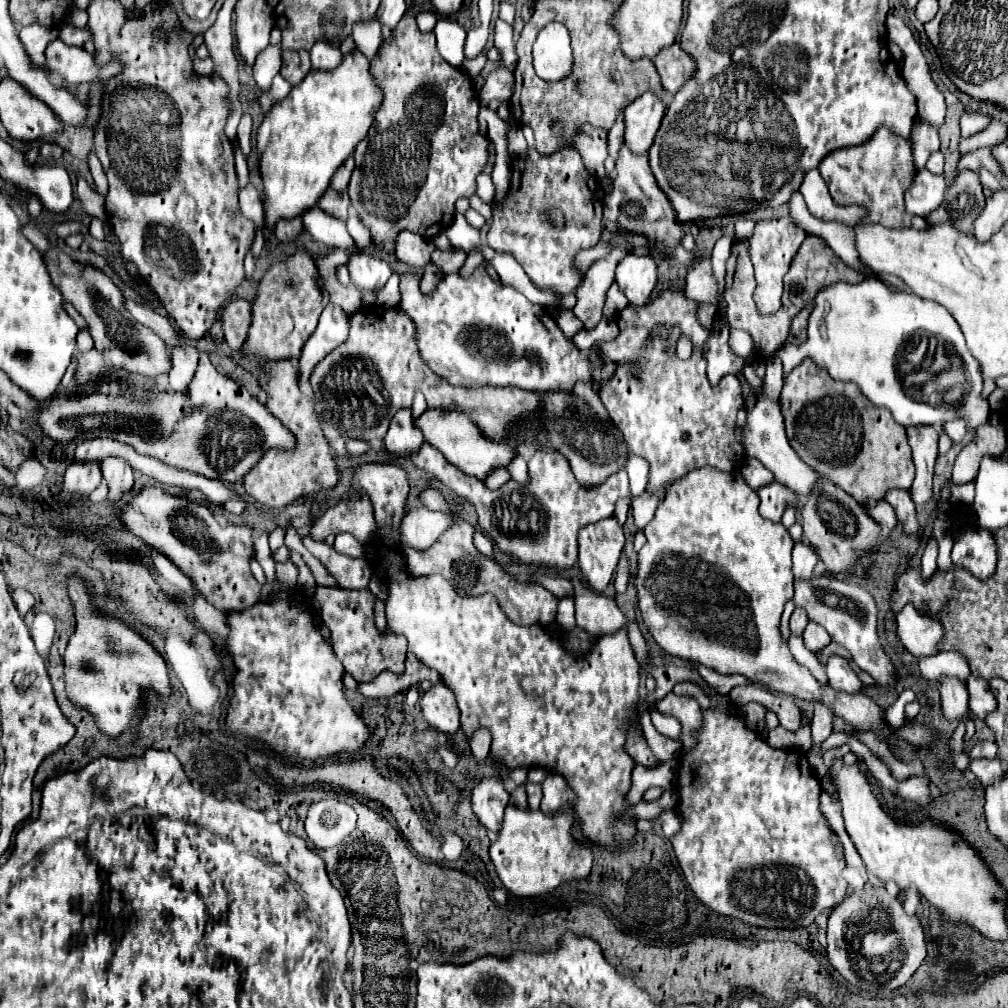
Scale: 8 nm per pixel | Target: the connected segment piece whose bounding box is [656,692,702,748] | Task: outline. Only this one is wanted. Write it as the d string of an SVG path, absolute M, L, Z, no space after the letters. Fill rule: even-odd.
M670 692L662 700L656 702L656 708L662 714L674 716L680 720L680 724L682 724L680 742L684 744L684 748L692 748L692 744L696 742L694 732L700 730L700 724L702 724L702 712L700 712L698 702L690 696L676 696Z

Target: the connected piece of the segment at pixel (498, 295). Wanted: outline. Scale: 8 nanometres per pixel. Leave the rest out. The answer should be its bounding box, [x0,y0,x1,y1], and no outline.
[400,262,592,390]

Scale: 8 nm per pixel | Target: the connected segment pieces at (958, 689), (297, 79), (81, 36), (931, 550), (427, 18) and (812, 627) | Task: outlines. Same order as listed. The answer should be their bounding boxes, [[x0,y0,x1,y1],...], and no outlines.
[[940,676,968,720],[282,50,310,86],[58,24,92,46],[922,536,938,578],[416,10,436,32],[802,622,832,652]]

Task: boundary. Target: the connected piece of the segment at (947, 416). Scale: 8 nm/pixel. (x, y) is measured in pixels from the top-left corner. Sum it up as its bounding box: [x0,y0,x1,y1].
[778,278,990,436]

